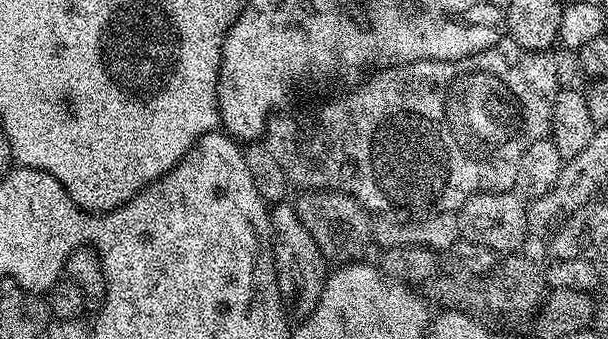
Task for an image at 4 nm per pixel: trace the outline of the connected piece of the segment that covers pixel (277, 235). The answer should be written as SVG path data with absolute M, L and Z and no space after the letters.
M282 202L272 205L269 210L269 225L281 304L294 321L306 320L315 310L315 306L319 306L319 298L325 289L326 258L319 250L319 246L315 246L315 238L311 238L307 226L299 222L299 214L292 203Z

